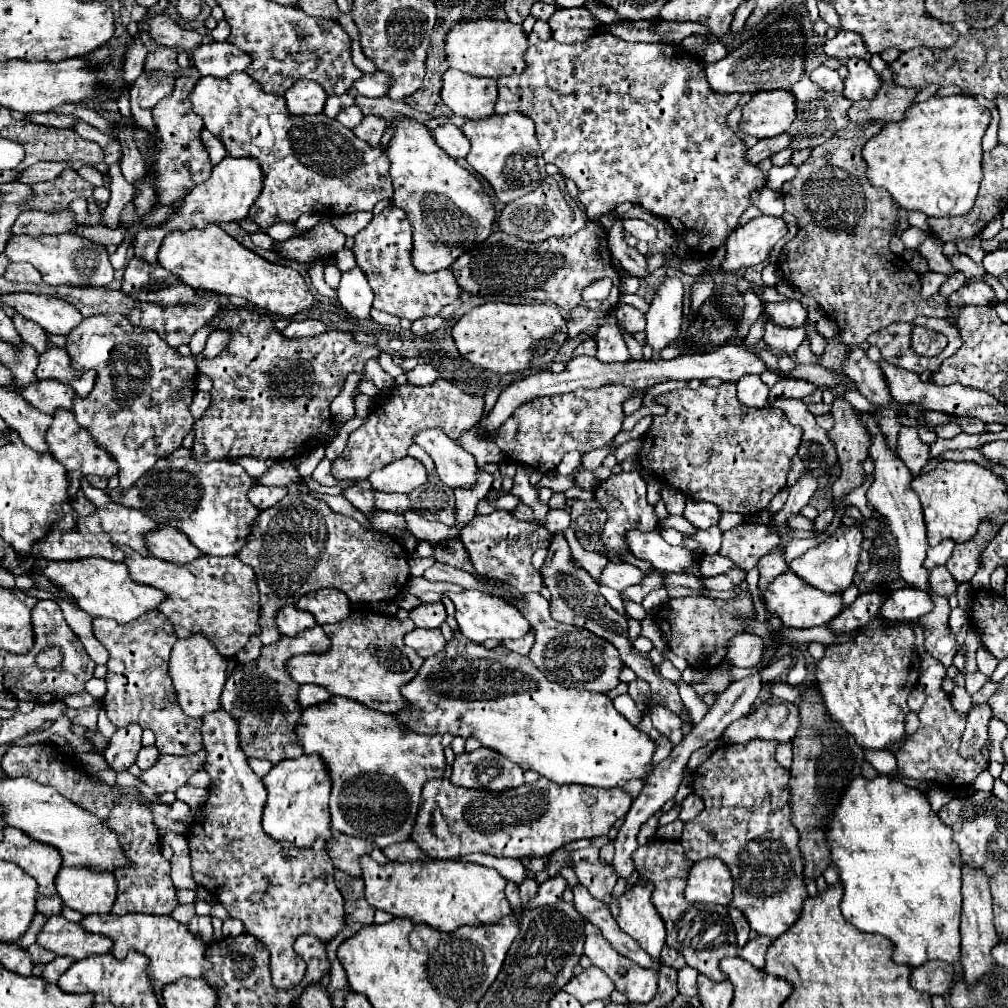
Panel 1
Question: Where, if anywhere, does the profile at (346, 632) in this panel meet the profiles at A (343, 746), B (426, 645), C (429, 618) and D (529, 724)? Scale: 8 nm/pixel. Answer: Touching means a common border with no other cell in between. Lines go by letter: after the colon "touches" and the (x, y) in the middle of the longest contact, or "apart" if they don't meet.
A: touches (362, 703)
B: touches (411, 646)
C: touches (412, 621)
D: touches (405, 684)

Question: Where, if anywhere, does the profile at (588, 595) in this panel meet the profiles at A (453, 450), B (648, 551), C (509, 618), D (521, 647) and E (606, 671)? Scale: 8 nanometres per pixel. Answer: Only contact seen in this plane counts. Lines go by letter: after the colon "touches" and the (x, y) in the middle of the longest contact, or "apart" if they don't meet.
A: apart
B: apart
C: apart
D: apart
E: touches (586, 630)

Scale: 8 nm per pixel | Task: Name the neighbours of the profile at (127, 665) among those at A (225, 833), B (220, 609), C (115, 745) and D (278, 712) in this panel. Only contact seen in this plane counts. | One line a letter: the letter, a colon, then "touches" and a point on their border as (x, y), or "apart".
A: touches (201, 732)
B: touches (170, 620)
C: touches (132, 724)
D: apart

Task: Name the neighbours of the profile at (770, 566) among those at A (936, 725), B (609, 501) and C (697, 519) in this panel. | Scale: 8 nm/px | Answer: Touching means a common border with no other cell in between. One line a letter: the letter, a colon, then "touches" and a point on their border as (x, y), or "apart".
A: apart
B: apart
C: apart

